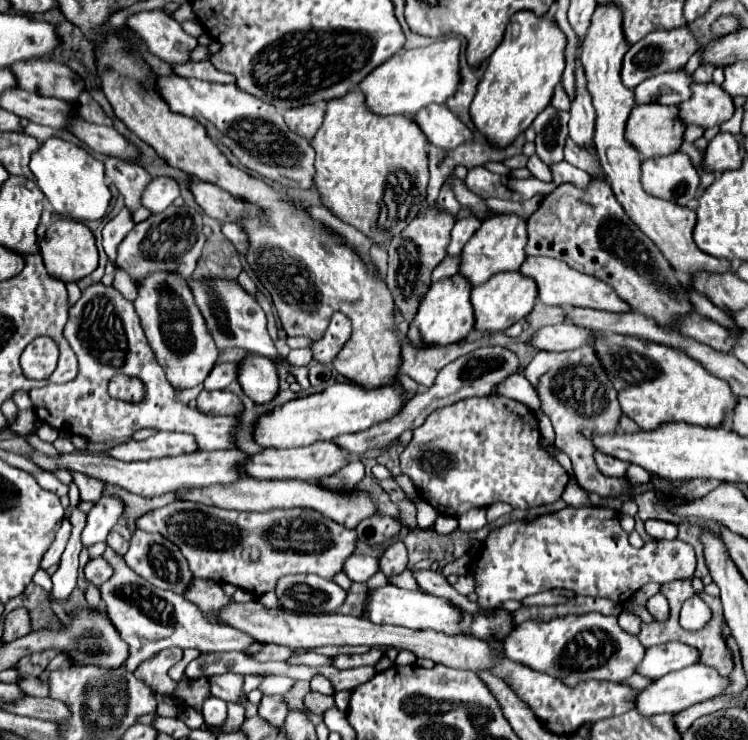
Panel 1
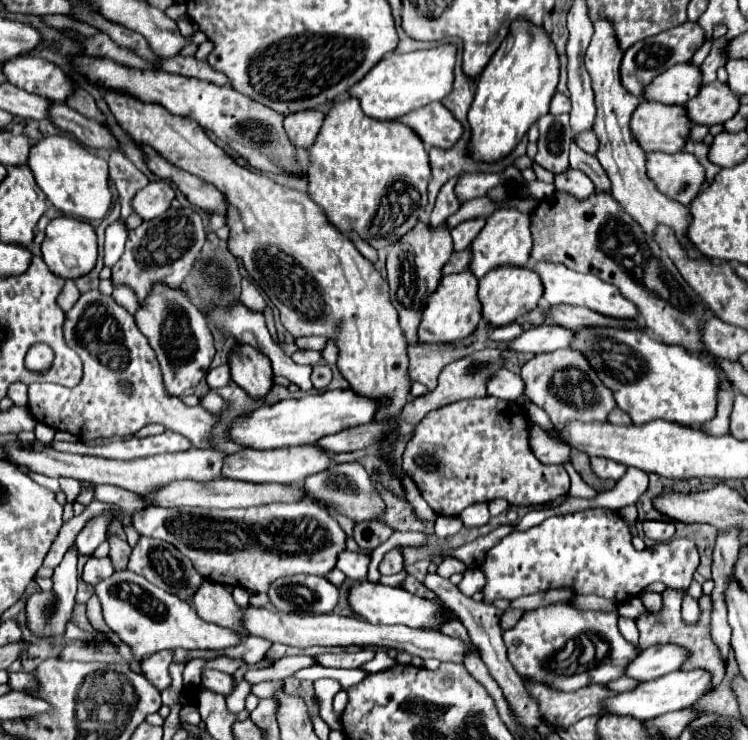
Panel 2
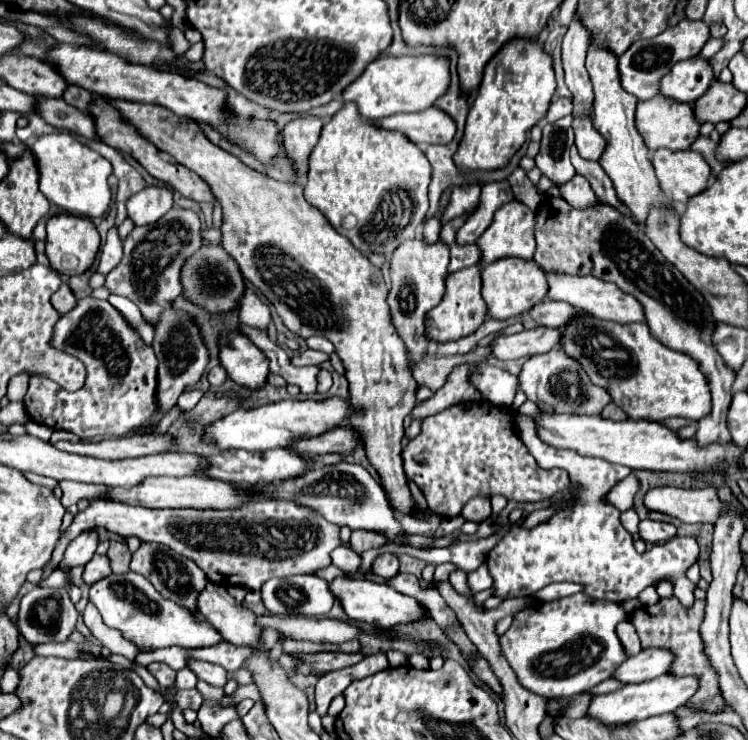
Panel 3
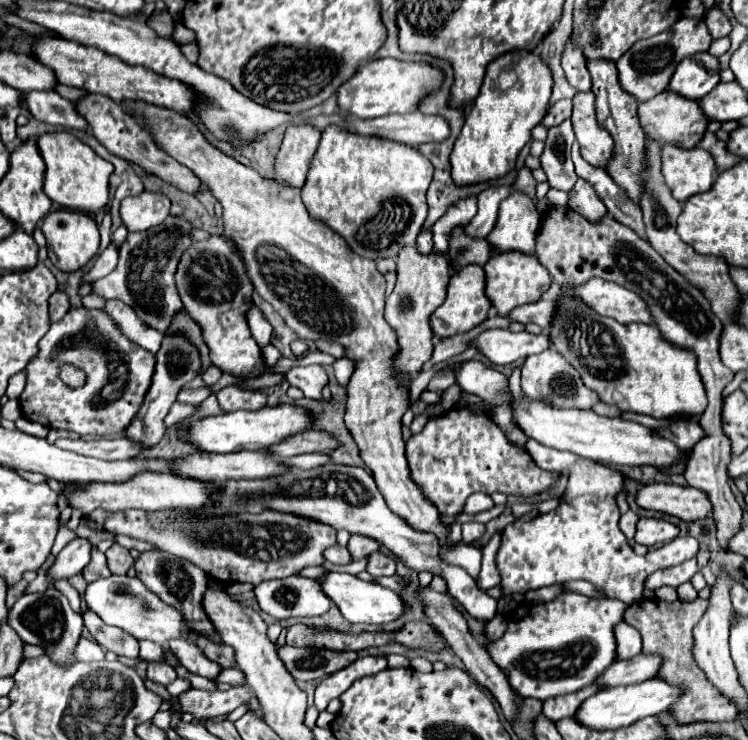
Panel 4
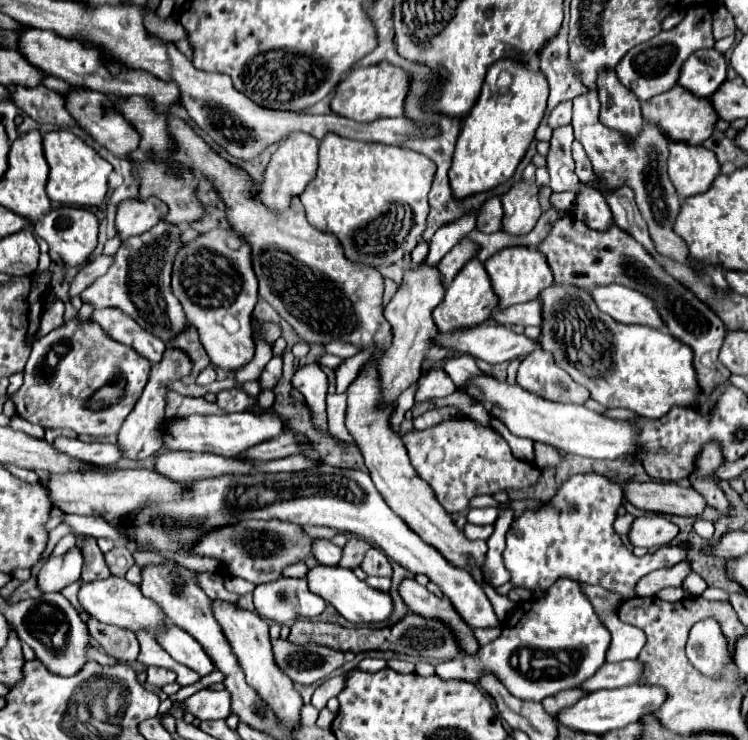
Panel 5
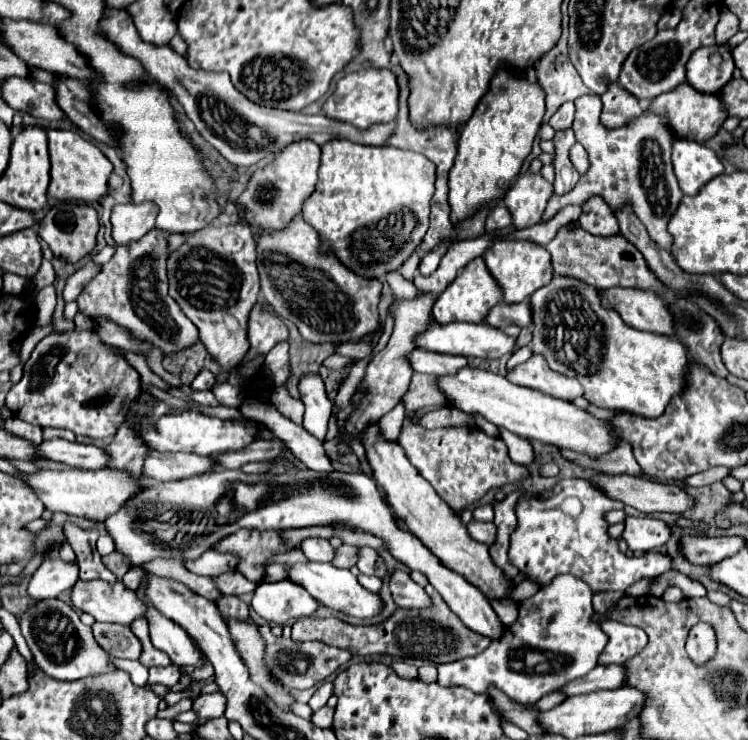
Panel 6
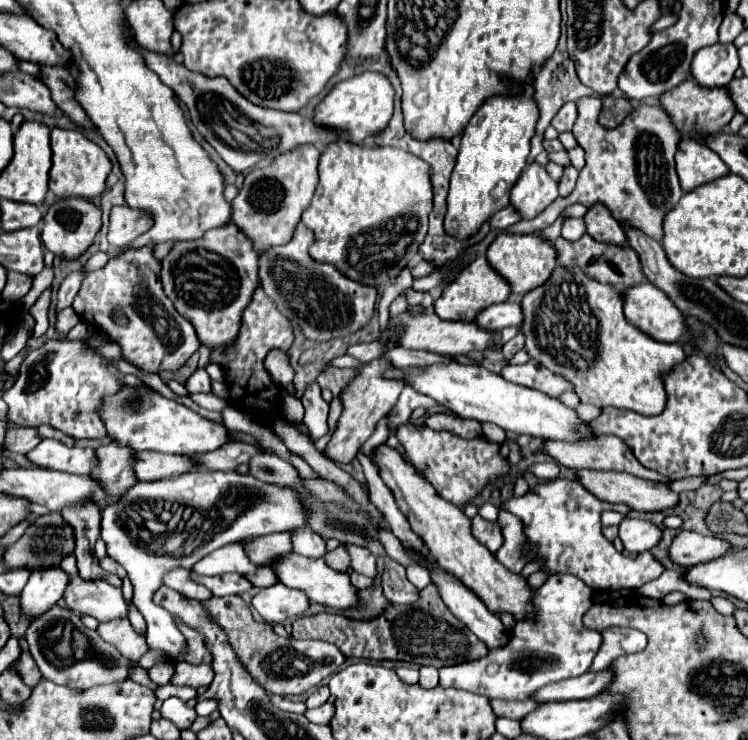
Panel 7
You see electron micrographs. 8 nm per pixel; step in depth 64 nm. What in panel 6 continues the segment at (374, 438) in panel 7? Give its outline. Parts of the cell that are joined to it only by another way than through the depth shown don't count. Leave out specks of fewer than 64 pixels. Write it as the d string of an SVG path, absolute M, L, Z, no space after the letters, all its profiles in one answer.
M400 402L396 408L392 408L386 416L380 418L380 422L378 422L380 436L384 440L396 440L400 434L400 428L402 428L402 420L404 420L404 406Z

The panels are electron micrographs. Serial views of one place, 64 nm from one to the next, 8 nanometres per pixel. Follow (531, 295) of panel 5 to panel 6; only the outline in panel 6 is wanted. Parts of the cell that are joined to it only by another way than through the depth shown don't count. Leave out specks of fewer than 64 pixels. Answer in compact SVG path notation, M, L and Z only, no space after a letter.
M496 240L484 254L486 266L490 274L498 280L502 292L504 292L504 302L522 302L532 296L538 288L548 284L552 280L552 264L550 264L550 252L544 246L538 246L528 240Z

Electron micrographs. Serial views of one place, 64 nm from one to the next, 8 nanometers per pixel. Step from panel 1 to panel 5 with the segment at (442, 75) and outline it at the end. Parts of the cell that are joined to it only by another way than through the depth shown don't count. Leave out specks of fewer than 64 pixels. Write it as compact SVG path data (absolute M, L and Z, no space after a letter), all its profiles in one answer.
M388 62L374 64L368 68L352 68L348 76L336 86L336 94L330 100L330 110L338 116L356 120L356 122L372 122L378 118L396 118L404 114L404 98L406 98L408 76L402 68L392 66Z

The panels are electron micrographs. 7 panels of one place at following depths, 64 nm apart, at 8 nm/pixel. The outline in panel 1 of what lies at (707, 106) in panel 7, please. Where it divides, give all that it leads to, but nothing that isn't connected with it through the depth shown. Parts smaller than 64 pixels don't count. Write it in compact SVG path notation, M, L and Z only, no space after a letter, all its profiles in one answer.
M636 104L628 124L626 136L644 158L674 154L684 142L684 122L676 106Z

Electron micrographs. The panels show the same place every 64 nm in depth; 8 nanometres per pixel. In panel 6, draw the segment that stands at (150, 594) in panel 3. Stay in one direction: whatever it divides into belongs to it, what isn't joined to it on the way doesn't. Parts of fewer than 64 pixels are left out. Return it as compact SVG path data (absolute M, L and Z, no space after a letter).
M78 580L72 588L72 606L92 614L96 622L116 624L132 624L146 612L146 604L136 592L124 588L122 582L108 584L104 580Z

